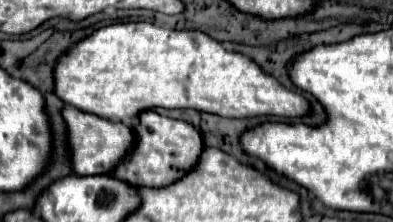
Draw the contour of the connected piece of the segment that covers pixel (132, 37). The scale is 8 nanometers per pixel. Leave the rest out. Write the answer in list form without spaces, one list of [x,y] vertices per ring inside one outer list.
[[[148,22],[112,24],[96,30],[66,56],[60,56],[54,78],[56,94],[66,104],[124,124],[132,124],[142,110],[154,108],[194,108],[222,118],[302,118],[312,110],[302,94],[284,88],[248,56],[224,50],[208,34],[178,32]]]

